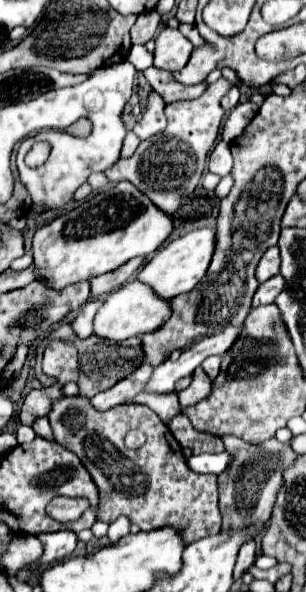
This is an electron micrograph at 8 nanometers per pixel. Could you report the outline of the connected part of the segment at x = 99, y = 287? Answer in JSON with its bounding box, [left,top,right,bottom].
[91,257,143,297]

